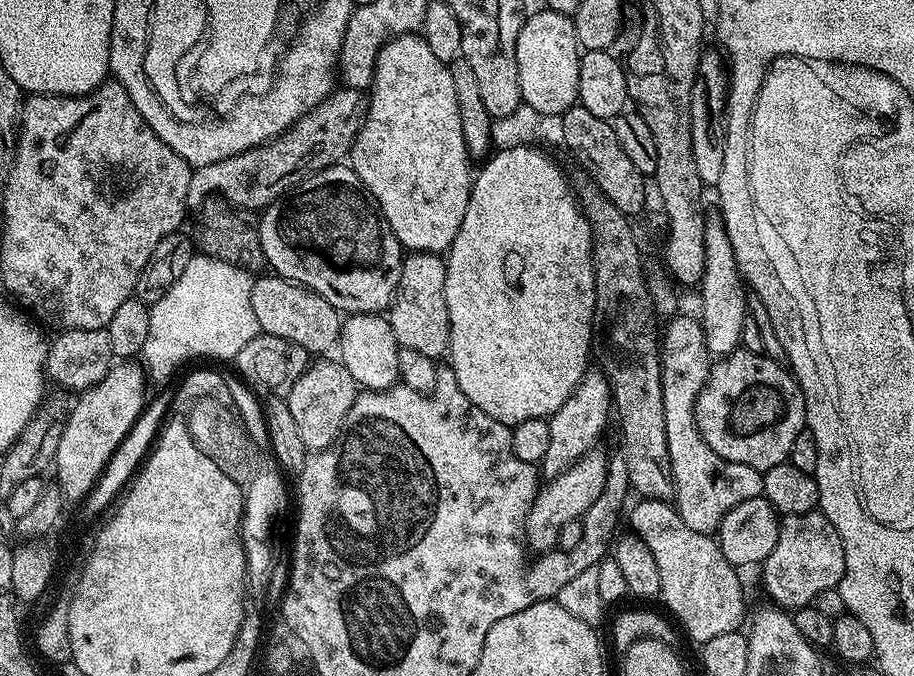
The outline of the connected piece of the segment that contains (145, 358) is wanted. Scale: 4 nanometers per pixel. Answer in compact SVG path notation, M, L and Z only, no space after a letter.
M193 255L190 265L186 266L174 286L149 307L150 331L141 352L142 364L147 375L162 382L180 366L198 358L233 361L246 343L261 333L250 301L254 280L253 273L245 268L238 268L212 256Z

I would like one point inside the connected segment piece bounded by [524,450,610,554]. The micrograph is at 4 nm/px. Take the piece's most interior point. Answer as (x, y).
(568, 497)

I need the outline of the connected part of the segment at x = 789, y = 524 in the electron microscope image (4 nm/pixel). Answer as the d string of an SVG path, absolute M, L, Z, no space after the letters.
M813 510L797 516L785 516L780 522L778 546L762 565L764 571L764 592L780 610L797 610L811 605L831 588L840 587L844 576L844 547L838 530L830 526L830 518Z

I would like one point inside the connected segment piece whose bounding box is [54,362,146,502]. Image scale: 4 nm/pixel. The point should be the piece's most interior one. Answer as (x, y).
(103, 415)

